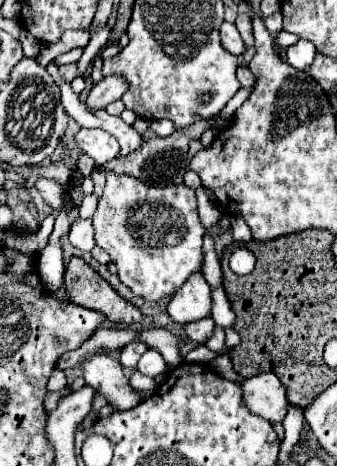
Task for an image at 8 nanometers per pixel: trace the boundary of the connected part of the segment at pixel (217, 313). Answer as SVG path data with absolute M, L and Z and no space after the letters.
M219 287L211 290L211 300L213 300L211 318L215 320L217 326L229 328L229 326L233 324L233 320L235 320L235 314L233 314L233 310L231 310L231 305L224 288Z

